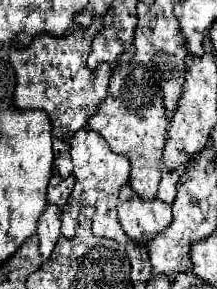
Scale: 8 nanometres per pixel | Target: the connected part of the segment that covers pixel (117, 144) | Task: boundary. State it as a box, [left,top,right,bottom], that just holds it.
[88,59,168,199]

